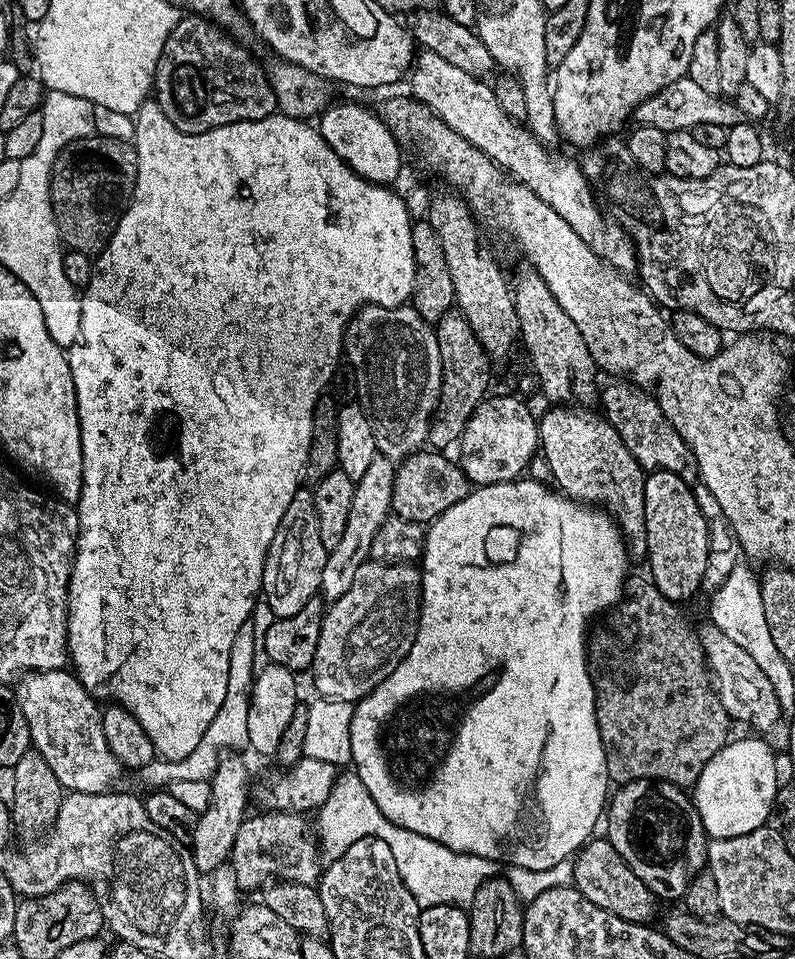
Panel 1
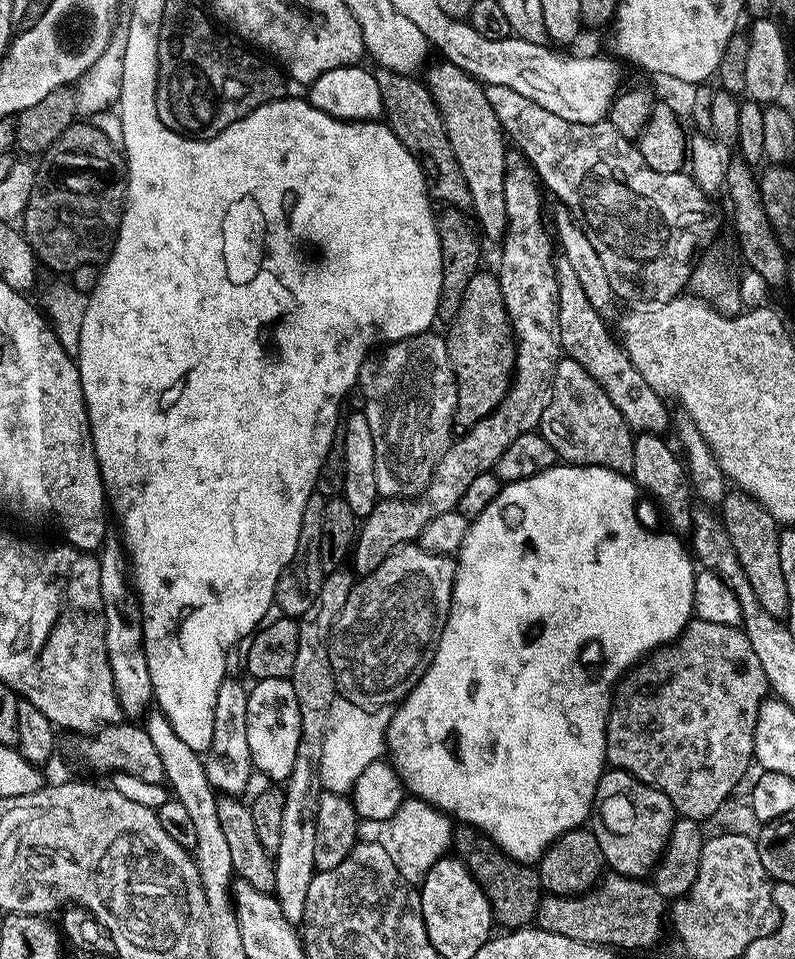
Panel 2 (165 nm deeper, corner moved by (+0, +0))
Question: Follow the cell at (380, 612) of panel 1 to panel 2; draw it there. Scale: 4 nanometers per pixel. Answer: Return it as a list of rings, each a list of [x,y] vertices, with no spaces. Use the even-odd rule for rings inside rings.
[[[419,543],[401,544],[369,576],[360,576],[338,614],[328,641],[330,662],[336,675],[339,695],[369,710],[399,705],[430,666],[446,626],[452,605],[456,562],[452,556],[439,556],[420,548]]]

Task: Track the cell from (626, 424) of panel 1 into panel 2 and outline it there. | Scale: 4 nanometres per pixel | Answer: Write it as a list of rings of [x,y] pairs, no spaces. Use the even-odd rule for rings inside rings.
[[[563,258],[557,259],[556,278],[558,280],[558,298],[560,299],[560,333],[562,334],[562,346],[564,352],[571,359],[576,360],[606,390],[610,402],[618,406],[618,414],[626,418],[629,428],[633,433],[655,432],[657,434],[667,433],[668,408],[665,398],[655,393],[646,384],[642,374],[631,364],[630,358],[624,352],[623,347],[618,343],[617,337],[608,333],[604,325],[601,309],[596,308],[586,298],[582,286],[578,282],[578,274],[574,266]]]

